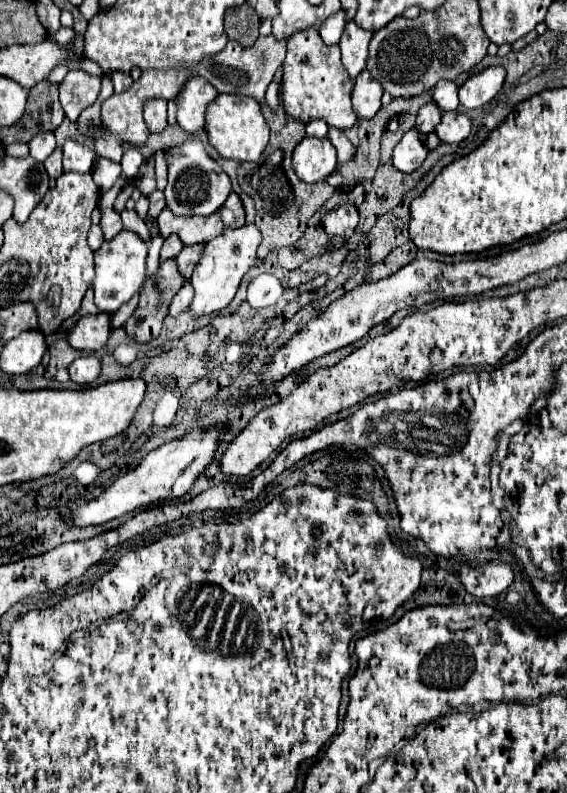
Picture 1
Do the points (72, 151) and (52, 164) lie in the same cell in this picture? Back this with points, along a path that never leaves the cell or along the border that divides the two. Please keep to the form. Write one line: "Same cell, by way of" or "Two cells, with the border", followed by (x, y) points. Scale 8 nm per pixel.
Two cells, with the border (62, 148), (62, 164), (64, 167), (64, 171)

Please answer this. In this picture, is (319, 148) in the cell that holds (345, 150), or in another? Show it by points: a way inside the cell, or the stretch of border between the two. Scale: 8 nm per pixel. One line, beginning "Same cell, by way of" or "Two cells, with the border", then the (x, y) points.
Two cells, with the border (327, 136), (331, 140), (333, 147), (335, 147), (336, 149), (338, 165)

